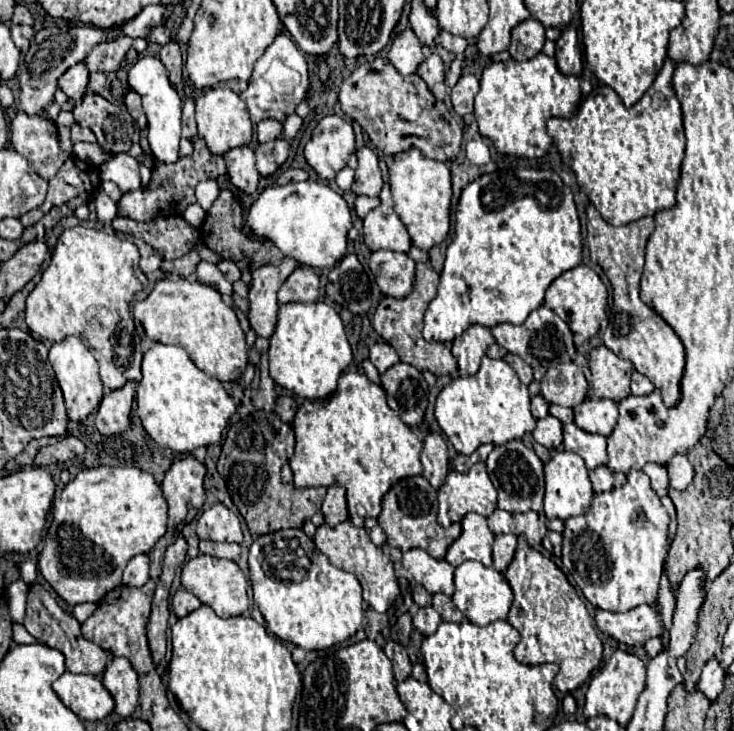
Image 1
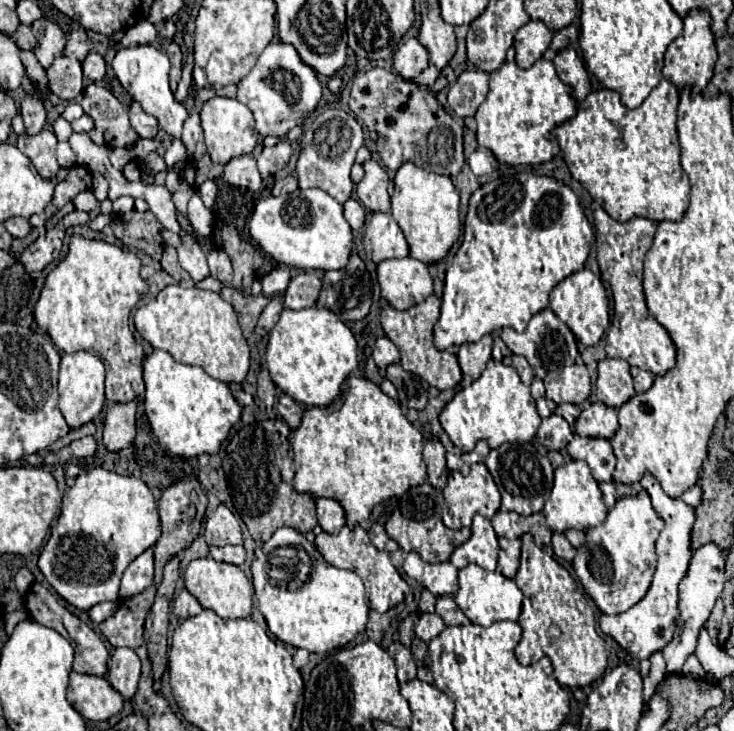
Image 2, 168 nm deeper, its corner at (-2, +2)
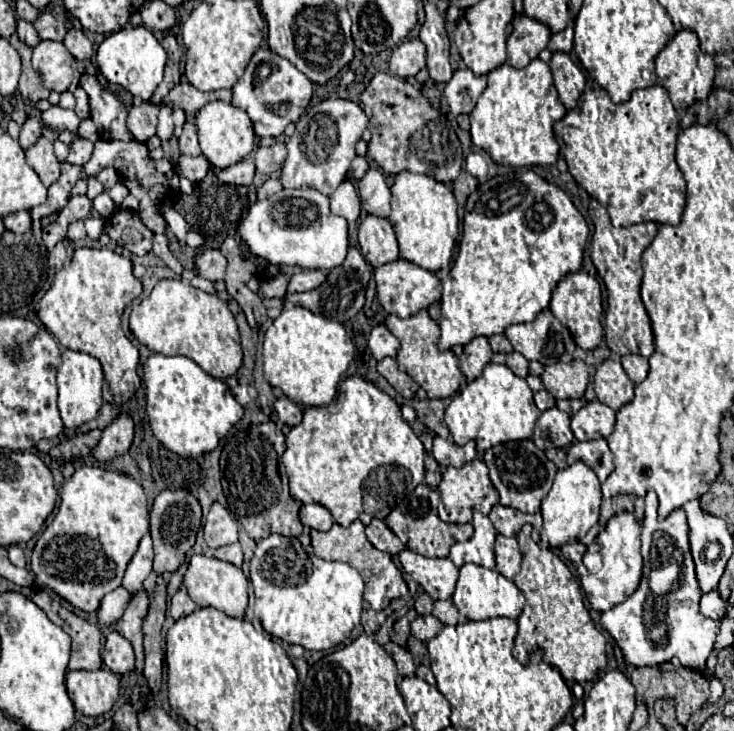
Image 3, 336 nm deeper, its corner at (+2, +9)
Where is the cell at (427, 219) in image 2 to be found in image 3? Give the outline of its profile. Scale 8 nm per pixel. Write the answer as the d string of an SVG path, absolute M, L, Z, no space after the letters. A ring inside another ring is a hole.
M400 172L394 178L392 214L388 220L394 226L402 260L430 272L438 272L450 264L458 236L458 214L454 194L446 184L440 184L424 174Z

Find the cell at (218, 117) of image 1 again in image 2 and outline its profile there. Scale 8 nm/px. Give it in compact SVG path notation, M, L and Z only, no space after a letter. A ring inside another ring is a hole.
M218 95L208 99L202 105L200 119L202 119L202 129L204 129L208 153L216 163L226 165L232 157L254 151L254 147L258 143L258 133L254 129L254 117L252 117L252 111L244 103L240 103L238 99L218 97Z

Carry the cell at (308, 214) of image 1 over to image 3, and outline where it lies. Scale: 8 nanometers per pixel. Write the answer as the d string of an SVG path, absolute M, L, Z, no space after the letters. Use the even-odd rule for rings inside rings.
M306 188L306 190L280 190L278 194L256 202L246 218L242 220L238 234L242 242L250 248L250 252L258 258L264 258L272 264L288 264L288 266L300 266L300 268L320 268L320 270L332 270L344 262L346 250L348 250L348 226L342 216L334 216L328 206L328 196L324 196L318 190Z

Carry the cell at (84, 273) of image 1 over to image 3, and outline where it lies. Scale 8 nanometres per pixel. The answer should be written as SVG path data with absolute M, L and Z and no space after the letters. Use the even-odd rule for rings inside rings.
M78 248L72 256L70 266L56 272L52 288L40 300L38 318L42 320L46 330L50 334L54 334L64 348L86 352L100 360L100 364L104 368L104 378L106 378L102 398L104 398L104 402L110 402L110 404L128 402L134 396L134 392L140 388L138 348L126 338L126 334L122 332L122 326L120 326L124 308L140 294L142 294L142 282L138 278L134 278L132 262L128 258L112 252L110 248Z

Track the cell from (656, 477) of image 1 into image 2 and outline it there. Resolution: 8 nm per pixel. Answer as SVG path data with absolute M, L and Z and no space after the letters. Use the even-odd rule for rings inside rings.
M644 473L640 483L648 491L656 513L666 523L658 537L658 543L656 543L658 565L656 565L654 581L652 581L648 593L628 611L618 613L618 615L602 615L600 629L606 635L610 635L612 639L616 639L632 657L646 659L654 651L662 651L672 641L672 635L674 635L674 625L676 625L676 617L678 617L678 583L686 575L688 561L692 557L690 531L692 531L692 523L694 523L694 509L688 507L682 499L666 495L662 485L656 481L656 477L652 473Z

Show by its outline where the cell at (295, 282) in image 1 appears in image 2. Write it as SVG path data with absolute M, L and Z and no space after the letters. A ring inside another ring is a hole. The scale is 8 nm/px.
M300 271L296 277L292 277L284 293L284 307L288 309L312 307L318 301L320 289L322 289L322 281L312 271Z

